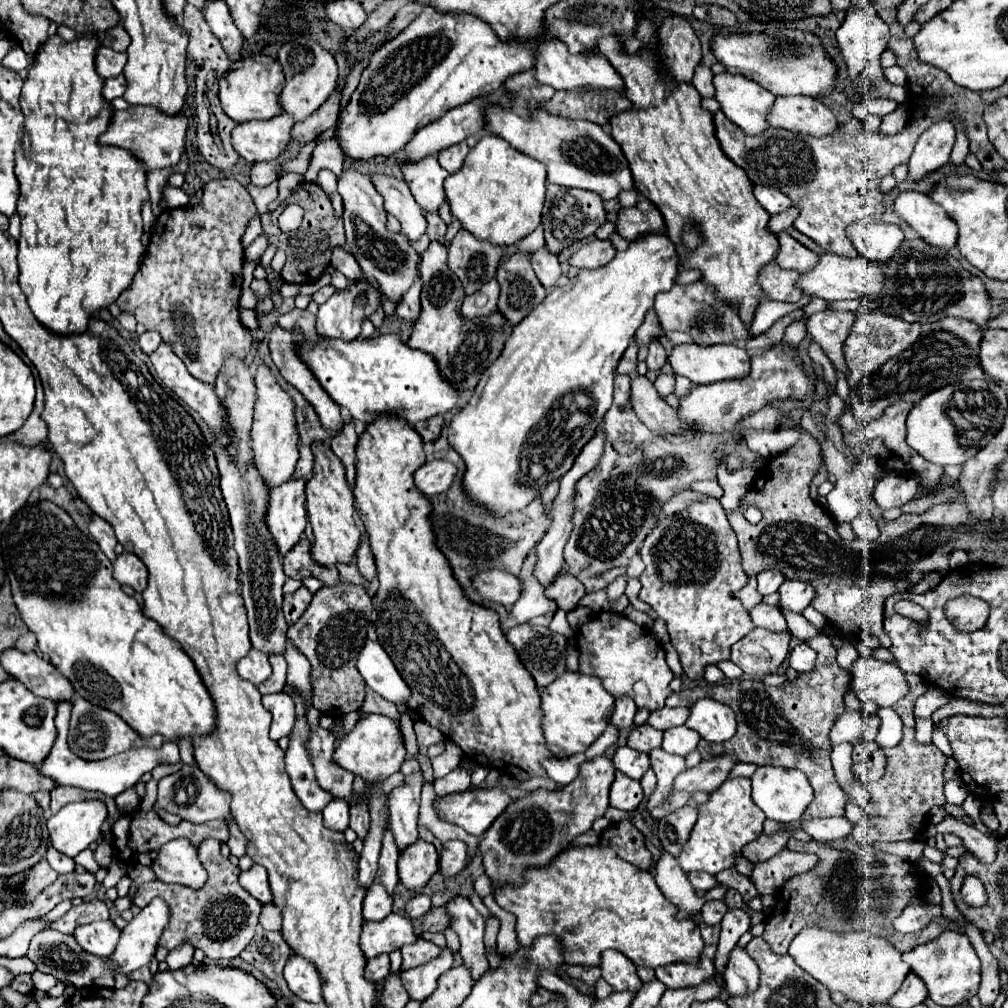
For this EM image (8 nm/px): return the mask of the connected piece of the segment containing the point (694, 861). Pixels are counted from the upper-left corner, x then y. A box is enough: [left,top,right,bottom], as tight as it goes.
[678,778,766,874]

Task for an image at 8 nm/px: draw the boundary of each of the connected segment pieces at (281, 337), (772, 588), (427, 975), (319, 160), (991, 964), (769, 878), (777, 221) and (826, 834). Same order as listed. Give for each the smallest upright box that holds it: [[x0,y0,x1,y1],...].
[[270,326,344,436],[756,570,786,596],[402,948,454,1000],[304,138,344,183],[964,924,1000,1004],[752,848,816,894],[768,204,800,234],[802,816,852,840]]

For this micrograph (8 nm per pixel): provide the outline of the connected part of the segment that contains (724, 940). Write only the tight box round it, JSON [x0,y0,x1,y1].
[716,908,750,972]

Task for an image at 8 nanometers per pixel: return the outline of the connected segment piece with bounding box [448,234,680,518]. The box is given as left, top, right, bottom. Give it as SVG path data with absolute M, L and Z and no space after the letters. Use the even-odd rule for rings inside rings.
M666 234L642 236L640 240L632 242L628 250L618 252L616 258L610 264L604 264L604 266L592 268L592 270L588 270L588 268L580 270L580 274L576 278L572 278L570 284L554 288L550 294L546 294L544 302L540 302L520 324L514 326L514 330L512 330L508 342L506 342L502 354L498 356L496 364L492 364L488 370L484 370L484 376L480 378L478 386L474 388L468 404L452 418L452 422L448 426L448 444L462 456L462 460L466 464L466 470L464 470L464 476L462 476L462 490L468 496L470 502L484 508L492 518L504 518L506 514L518 512L520 508L530 504L540 494L540 488L548 486L552 480L558 480L560 476L564 476L572 468L574 458L580 454L584 444L594 436L596 428L600 426L600 420L604 418L606 410L612 404L614 370L618 366L618 360L622 358L628 344L634 340L634 334L640 328L646 310L652 308L652 304L654 304L654 296L658 292L666 292L674 286L674 278L676 278L678 268L680 268L680 258L676 254L676 248L674 248L672 240Z

